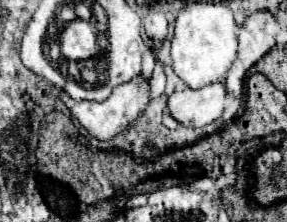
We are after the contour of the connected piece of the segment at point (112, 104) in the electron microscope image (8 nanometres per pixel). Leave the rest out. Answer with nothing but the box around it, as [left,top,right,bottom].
[59,77,149,139]

